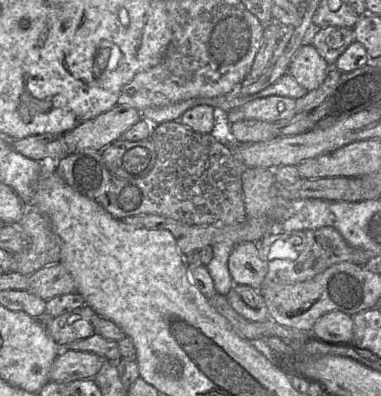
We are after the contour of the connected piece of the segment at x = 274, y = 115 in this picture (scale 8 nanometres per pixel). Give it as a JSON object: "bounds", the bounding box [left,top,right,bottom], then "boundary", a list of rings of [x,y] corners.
{"bounds":[227,96,296,124],"boundary":[[[268,96],[250,101],[227,112],[230,124],[240,120],[260,120],[275,123],[296,114],[296,100],[283,96]]]}

